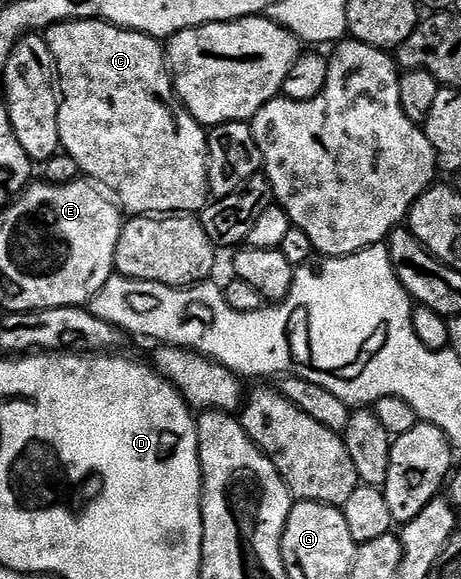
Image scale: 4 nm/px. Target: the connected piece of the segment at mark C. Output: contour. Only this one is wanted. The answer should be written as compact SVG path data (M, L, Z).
M99 18L94 20L65 20L63 24L55 24L47 28L43 33L43 38L50 46L54 76L58 81L58 99L60 101L58 106L58 134L60 135L60 146L67 156L74 158L74 162L78 162L81 173L89 181L99 185L105 193L113 192L113 194L108 194L114 197L115 203L125 213L132 216L199 213L210 200L207 176L209 133L206 131L205 125L195 120L184 109L184 105L180 103L180 97L177 96L176 90L172 86L172 73L168 71L165 45L155 36L147 36L145 32L132 32L128 28L119 28L117 24L109 24L107 20Z

